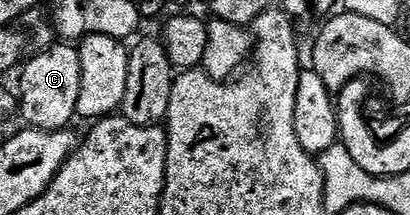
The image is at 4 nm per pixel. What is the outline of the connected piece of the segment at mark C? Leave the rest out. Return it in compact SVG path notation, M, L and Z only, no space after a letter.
M58 43L21 66L22 78L16 88L16 105L22 109L25 124L32 129L62 131L70 120L78 117L76 103L80 103L80 55L77 48L70 43Z

